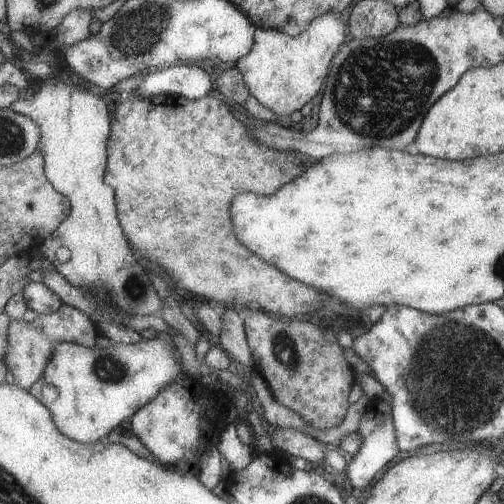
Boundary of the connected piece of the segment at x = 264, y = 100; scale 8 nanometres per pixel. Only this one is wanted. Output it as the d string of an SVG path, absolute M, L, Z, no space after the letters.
M335 12L318 17L304 33L295 37L276 29L257 27L253 48L235 66L240 69L250 94L281 119L300 111L318 94L329 74L330 60L338 54L346 38L346 29Z

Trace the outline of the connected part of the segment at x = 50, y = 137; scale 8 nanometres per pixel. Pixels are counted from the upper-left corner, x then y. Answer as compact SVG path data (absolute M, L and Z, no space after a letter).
M65 63L54 72L41 90L33 97L26 97L16 101L11 108L19 113L35 118L43 130L42 150L46 155L46 168L50 180L57 189L68 196L73 202L72 214L58 228L56 234L50 235L44 244L34 250L41 253L43 258L49 259L56 268L73 286L82 290L102 285L105 291L117 302L120 309L126 309L130 316L144 316L144 314L158 315L161 307L161 298L154 285L150 284L149 274L139 262L126 232L122 228L118 206L116 206L116 192L106 184L106 166L108 166L108 148L112 136L114 116L112 107L102 98L97 90L91 90L82 85L84 78L72 70L70 64Z

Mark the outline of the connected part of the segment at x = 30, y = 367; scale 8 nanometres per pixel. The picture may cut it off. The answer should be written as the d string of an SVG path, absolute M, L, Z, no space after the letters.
M64 303L64 306L54 314L39 315L34 321L13 319L10 327L10 350L6 363L16 378L16 383L25 389L34 386L46 372L57 344L75 342L89 347L96 347L96 337L100 336L100 328L92 316L85 314L74 306Z

